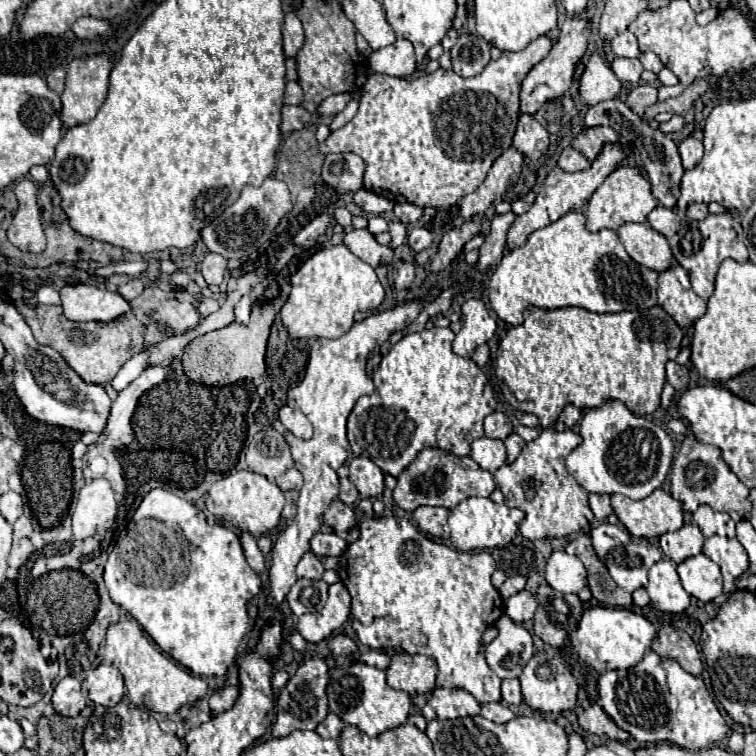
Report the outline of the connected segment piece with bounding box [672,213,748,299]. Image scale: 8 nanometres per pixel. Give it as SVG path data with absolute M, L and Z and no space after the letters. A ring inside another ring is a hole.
M720 213L720 215L708 215L704 221L700 221L700 233L702 233L702 249L694 251L692 255L682 255L684 249L680 249L680 237L678 241L672 239L672 247L674 247L674 257L676 261L688 271L690 275L690 283L696 295L700 295L702 299L708 299L714 291L716 271L720 267L720 263L728 257L736 259L736 261L748 261L748 251L744 241L738 237L738 231L742 231L738 219L734 219L730 213Z

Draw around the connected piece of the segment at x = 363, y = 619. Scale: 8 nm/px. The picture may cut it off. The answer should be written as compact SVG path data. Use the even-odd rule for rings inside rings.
M380 517L380 519L368 519L368 521L362 521L360 523L360 539L350 543L348 549L344 551L344 555L340 557L340 569L338 569L338 575L340 575L340 581L346 585L346 589L350 591L350 597L352 597L352 629L356 631L358 639L362 645L370 647L370 649L376 649L376 651L388 651L388 649L402 649L410 655L414 653L422 653L422 655L428 655L428 657L434 657L436 663L438 663L438 679L436 679L436 685L438 687L458 687L458 689L464 689L468 691L470 695L474 695L474 699L478 703L496 703L496 701L502 701L502 695L500 695L500 679L490 671L484 655L480 653L480 643L482 643L482 635L484 631L496 623L502 613L504 613L504 599L502 595L498 593L498 589L494 589L494 585L490 583L490 577L492 573L496 571L496 563L492 559L490 553L482 551L482 553L464 553L464 551L456 551L456 549L450 549L446 547L444 543L434 543L432 539L428 539L422 531L418 531L406 517L398 519L398 517Z

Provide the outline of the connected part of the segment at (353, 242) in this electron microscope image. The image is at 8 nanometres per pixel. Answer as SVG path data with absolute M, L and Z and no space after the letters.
M354 229L354 231L346 233L344 243L356 257L364 259L372 267L390 265L390 261L394 259L394 251L390 247L376 243L372 233L368 233L366 229Z

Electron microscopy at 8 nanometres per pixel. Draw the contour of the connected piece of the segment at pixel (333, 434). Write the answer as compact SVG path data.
M406 303L398 305L390 311L376 313L360 323L354 323L348 333L336 339L316 339L310 347L310 359L306 367L304 378L291 389L292 396L300 410L311 420L313 426L312 439L296 439L294 435L285 431L286 441L292 449L292 457L296 461L296 469L304 477L304 487L300 489L298 499L298 513L294 521L280 533L272 547L272 567L270 567L270 583L268 583L268 597L266 601L272 607L278 607L290 587L296 583L296 565L304 553L310 551L310 539L320 531L324 525L322 515L330 507L330 503L338 497L338 475L336 469L348 459L348 439L346 439L346 419L362 395L374 393L374 383L366 375L366 359L384 343L396 327L408 327L418 313L422 311L422 303Z

